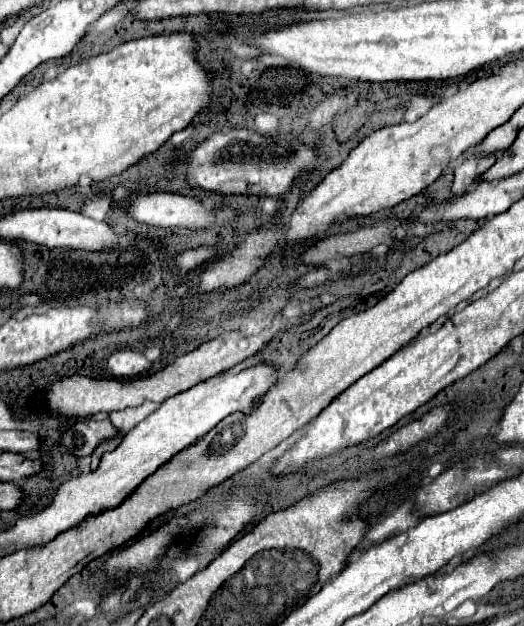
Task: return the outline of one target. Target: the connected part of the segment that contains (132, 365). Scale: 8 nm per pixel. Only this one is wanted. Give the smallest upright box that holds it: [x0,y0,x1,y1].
[107,348,151,378]

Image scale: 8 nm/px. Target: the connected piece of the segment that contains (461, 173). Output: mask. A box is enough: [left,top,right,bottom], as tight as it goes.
[453,154,497,194]

